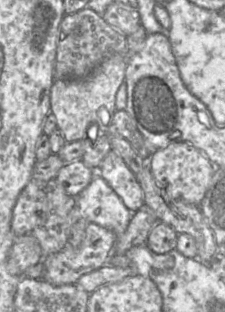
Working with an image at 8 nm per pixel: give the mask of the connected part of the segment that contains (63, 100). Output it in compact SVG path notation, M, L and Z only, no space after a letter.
M113 56L103 61L92 74L80 80L54 80L51 87L51 113L56 117L57 128L61 130L65 141L82 140L92 123L107 132L107 128L116 112L116 93L125 81L127 59L125 56Z

